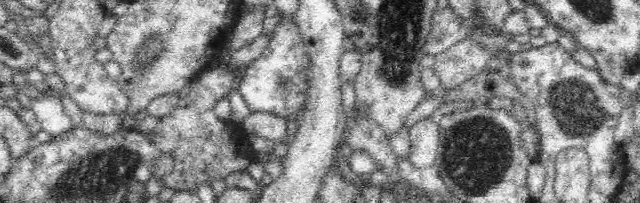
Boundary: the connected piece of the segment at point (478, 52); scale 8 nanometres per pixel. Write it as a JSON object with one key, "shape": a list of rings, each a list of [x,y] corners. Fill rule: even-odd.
{"shape":[[[461,40],[455,46],[449,48],[435,55],[435,64],[432,67],[435,71],[435,75],[439,77],[441,81],[440,86],[445,88],[457,88],[461,84],[471,80],[480,74],[490,60],[490,54],[487,53],[485,47],[481,47],[479,43],[475,43],[475,40]]]}

